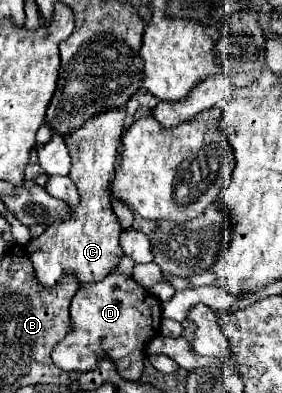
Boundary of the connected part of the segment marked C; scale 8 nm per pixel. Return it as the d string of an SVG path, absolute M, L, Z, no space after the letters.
M108 111L90 119L82 129L66 139L72 157L70 179L80 193L80 205L74 207L74 219L56 221L38 239L26 243L26 251L36 269L36 279L44 287L54 287L66 275L76 277L78 287L92 281L102 281L124 257L120 247L120 223L110 205L110 181L118 157L120 133L124 129L124 111Z

